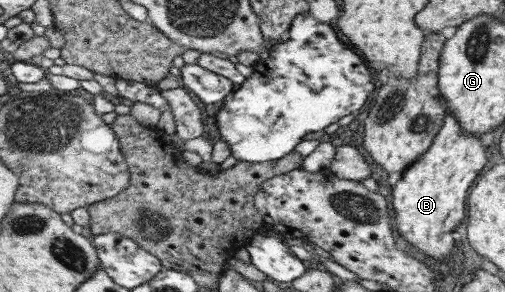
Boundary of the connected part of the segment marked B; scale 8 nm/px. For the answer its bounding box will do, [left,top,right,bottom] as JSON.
[389,112,489,260]

